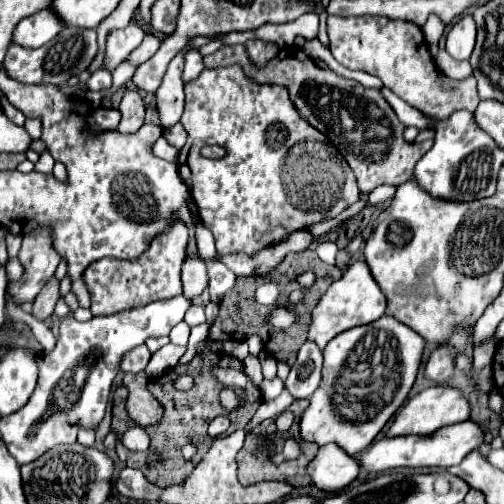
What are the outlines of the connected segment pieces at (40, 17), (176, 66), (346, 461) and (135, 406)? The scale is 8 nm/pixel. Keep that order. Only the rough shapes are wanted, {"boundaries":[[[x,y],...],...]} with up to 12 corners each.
{"boundaries":[[[45,7],[19,21],[13,43],[35,49],[65,25]],[[177,53],[155,93],[163,133],[183,113],[183,63]],[[335,443],[307,469],[313,485],[339,491],[357,479],[359,461]],[[125,373],[127,413],[141,427],[157,425],[163,405],[147,391],[145,373]]]}

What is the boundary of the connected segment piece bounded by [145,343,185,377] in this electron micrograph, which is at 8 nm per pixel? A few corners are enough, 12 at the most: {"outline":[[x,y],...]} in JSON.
{"outline":[[173,343],[153,353],[145,373],[157,377],[179,363],[185,347]]}

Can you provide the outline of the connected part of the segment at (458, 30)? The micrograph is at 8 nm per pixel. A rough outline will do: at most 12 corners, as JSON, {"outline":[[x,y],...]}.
{"outline":[[459,19],[447,33],[447,53],[469,59],[475,47],[475,21]]}

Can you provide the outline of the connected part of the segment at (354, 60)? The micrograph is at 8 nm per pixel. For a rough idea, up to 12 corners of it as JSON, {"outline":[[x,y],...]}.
{"outline":[[329,17],[329,51],[429,117],[479,105],[415,23]]}

